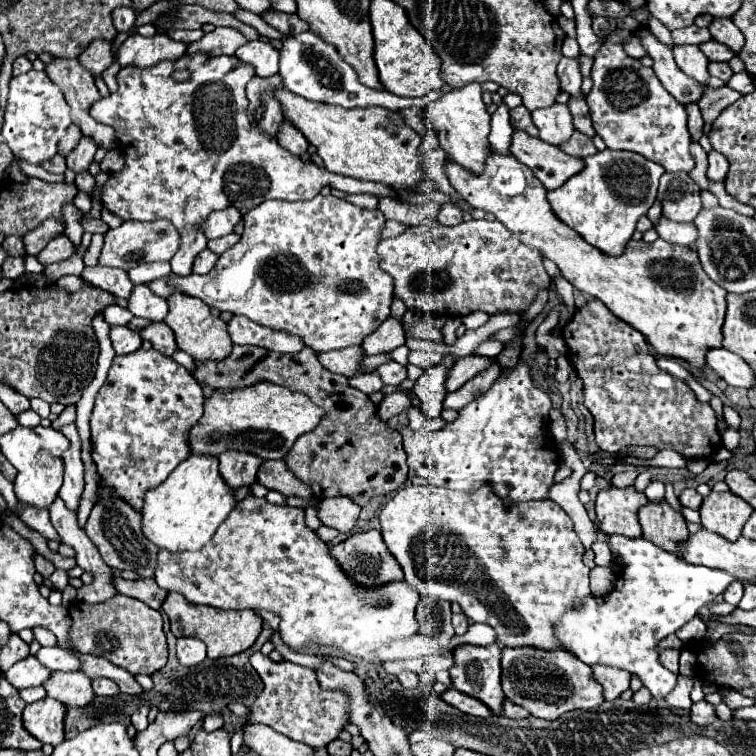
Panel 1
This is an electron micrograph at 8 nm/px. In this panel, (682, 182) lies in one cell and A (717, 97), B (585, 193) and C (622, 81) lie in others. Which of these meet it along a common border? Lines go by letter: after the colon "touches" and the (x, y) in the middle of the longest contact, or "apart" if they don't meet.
A: apart
B: touches (658, 184)
C: touches (677, 171)

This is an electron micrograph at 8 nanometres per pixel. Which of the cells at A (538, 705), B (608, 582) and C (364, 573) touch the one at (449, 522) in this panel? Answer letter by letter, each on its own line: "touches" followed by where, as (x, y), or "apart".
A: touches (534, 646)
B: touches (589, 581)
C: touches (392, 554)

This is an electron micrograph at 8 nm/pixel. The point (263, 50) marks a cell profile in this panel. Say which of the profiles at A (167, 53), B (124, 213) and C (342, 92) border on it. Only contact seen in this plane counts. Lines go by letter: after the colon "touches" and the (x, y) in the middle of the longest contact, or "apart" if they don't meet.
A: apart
B: touches (246, 63)
C: touches (278, 62)

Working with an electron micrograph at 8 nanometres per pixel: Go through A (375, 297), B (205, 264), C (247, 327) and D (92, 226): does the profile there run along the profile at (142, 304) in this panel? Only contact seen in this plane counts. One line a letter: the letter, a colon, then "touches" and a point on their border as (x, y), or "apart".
A: touches (155, 293)
B: apart
C: apart
D: apart

